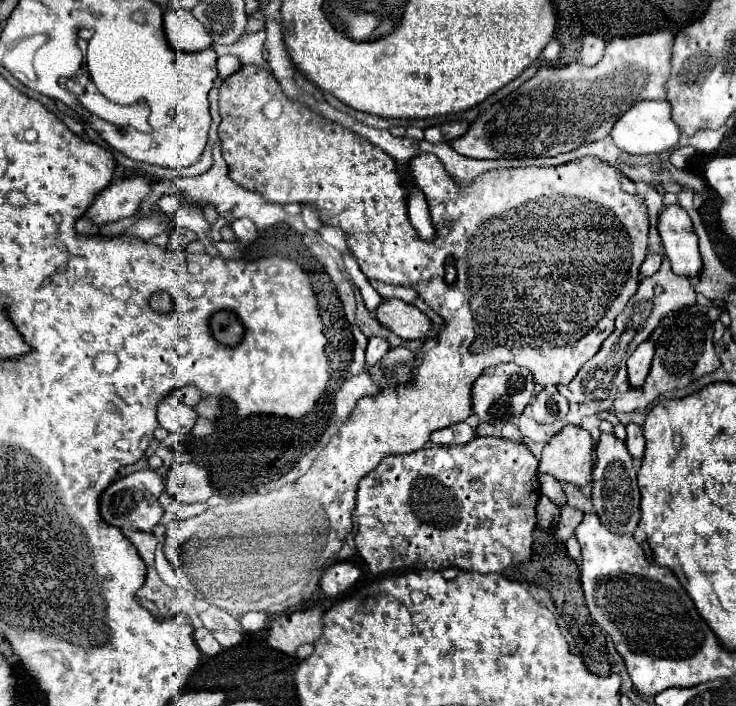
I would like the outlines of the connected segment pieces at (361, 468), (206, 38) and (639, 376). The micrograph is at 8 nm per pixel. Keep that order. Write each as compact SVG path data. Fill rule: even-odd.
M244 65L238 73L230 75L228 79L224 79L220 91L218 91L218 105L220 105L220 115L222 115L222 123L218 127L218 135L222 139L222 157L226 159L228 167L230 167L230 175L232 179L236 179L236 183L244 185L246 189L252 191L260 191L266 199L270 199L272 203L312 203L318 205L320 215L324 225L338 225L348 233L348 247L352 251L352 255L358 259L358 265L362 269L362 273L372 281L382 281L382 283L390 283L390 285L402 285L402 287L410 287L414 289L426 305L430 305L436 313L440 313L446 319L446 329L438 333L436 339L426 341L424 351L416 353L416 361L414 361L414 381L410 385L400 385L394 387L394 391L380 391L376 397L364 397L356 403L356 409L352 411L352 415L348 417L346 423L342 423L340 433L336 437L330 439L330 443L326 445L326 449L314 459L310 471L298 479L300 485L300 495L304 495L304 499L310 499L314 505L320 507L320 517L322 521L328 525L328 535L332 535L332 539L336 539L336 547L342 547L344 537L352 531L352 511L356 505L356 489L358 489L358 481L372 471L384 457L388 455L400 455L400 453L414 453L420 451L430 435L438 429L444 429L448 425L466 421L472 415L472 385L474 381L482 375L484 369L498 365L498 363L516 363L522 367L528 367L536 379L536 383L540 385L560 385L560 383L570 383L576 373L580 371L580 367L592 359L592 355L596 355L596 351L600 349L600 343L614 331L614 319L616 315L624 309L624 305L628 303L628 299L636 293L638 283L640 283L640 275L638 269L642 265L642 261L646 259L646 245L648 245L648 213L646 213L646 205L644 199L640 197L640 193L636 191L634 181L630 181L620 169L612 167L607 162L601 161L592 155L582 157L582 159L574 159L570 163L558 165L558 167L516 167L516 169L494 169L490 171L490 175L478 175L470 185L462 187L456 183L456 179L444 169L444 163L440 163L440 159L434 153L420 153L416 157L412 157L406 163L406 171L410 181L424 193L428 207L430 207L430 215L432 215L432 223L436 227L436 237L432 243L426 243L418 237L418 233L414 231L414 227L408 221L408 193L404 187L404 173L398 169L398 165L394 163L394 159L382 151L378 145L370 143L368 139L350 133L334 123L324 121L320 115L312 113L306 107L300 107L292 101L286 99L286 95L282 93L278 81L264 69L254 67L254 65ZM446 261L452 261L456 265L456 281L452 285L448 285L444 281L444 267Z
M170 9L164 15L166 37L178 51L202 51L212 45L208 31L200 25L190 11Z
M644 341L628 359L628 381L630 381L632 389L644 387L644 381L646 381L648 371L650 371L652 355L654 355L654 343Z

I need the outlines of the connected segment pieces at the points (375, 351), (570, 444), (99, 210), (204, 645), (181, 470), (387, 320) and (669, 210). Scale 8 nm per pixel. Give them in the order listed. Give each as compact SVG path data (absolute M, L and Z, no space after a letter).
M378 335L370 337L370 341L368 341L368 349L366 349L366 367L372 367L374 363L378 363L378 361L382 359L382 355L384 355L388 349L390 349L388 339L378 337Z
M566 425L542 451L538 475L548 473L560 481L584 487L592 479L592 437L578 425Z
M134 175L130 179L112 183L108 189L104 189L94 205L88 209L88 217L96 225L118 221L120 217L132 217L140 203L152 193L154 181L146 175Z
M200 627L200 629L194 631L194 643L198 645L198 649L204 655L216 655L222 649L220 643L212 637L212 633L208 629L204 629L204 627Z
M174 463L166 479L166 491L182 503L200 503L212 495L210 475L198 463Z
M388 299L382 301L382 305L376 309L376 317L382 325L386 325L390 331L394 331L402 339L422 339L432 329L432 321L414 305L408 305L400 299Z
M668 205L658 217L658 233L662 237L664 253L670 259L676 275L698 279L704 263L700 255L699 240L694 235L692 219L680 205Z

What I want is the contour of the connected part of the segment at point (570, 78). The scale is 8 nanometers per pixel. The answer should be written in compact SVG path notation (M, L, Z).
M656 31L656 33L646 33L646 35L634 35L634 37L616 37L608 43L606 47L606 53L602 57L600 63L596 63L594 67L586 67L582 63L570 63L570 65L564 65L564 67L540 67L538 73L526 81L522 87L518 87L514 93L510 93L508 97L492 103L492 105L486 105L484 111L470 123L468 131L460 137L460 139L454 139L450 141L450 147L454 151L458 151L460 155L464 157L472 157L472 159L508 159L508 157L516 157L516 159L522 159L522 157L554 157L554 155L560 155L560 153L568 153L584 143L592 143L592 141L600 141L602 137L606 137L610 133L610 129L614 127L614 123L620 119L620 115L624 115L624 111L628 111L632 105L636 105L638 101L644 101L644 99L666 99L666 81L670 77L670 63L672 63L672 45L674 45L674 33L670 31Z

